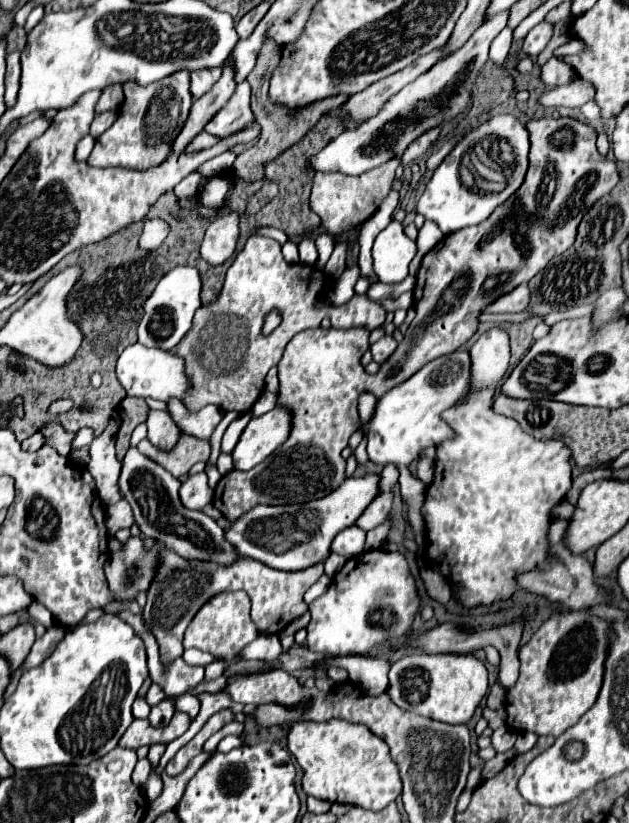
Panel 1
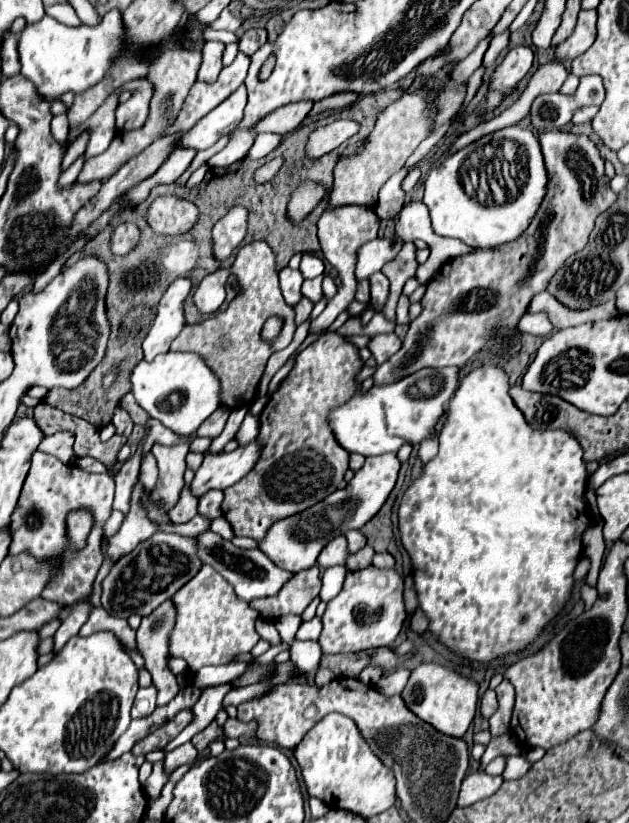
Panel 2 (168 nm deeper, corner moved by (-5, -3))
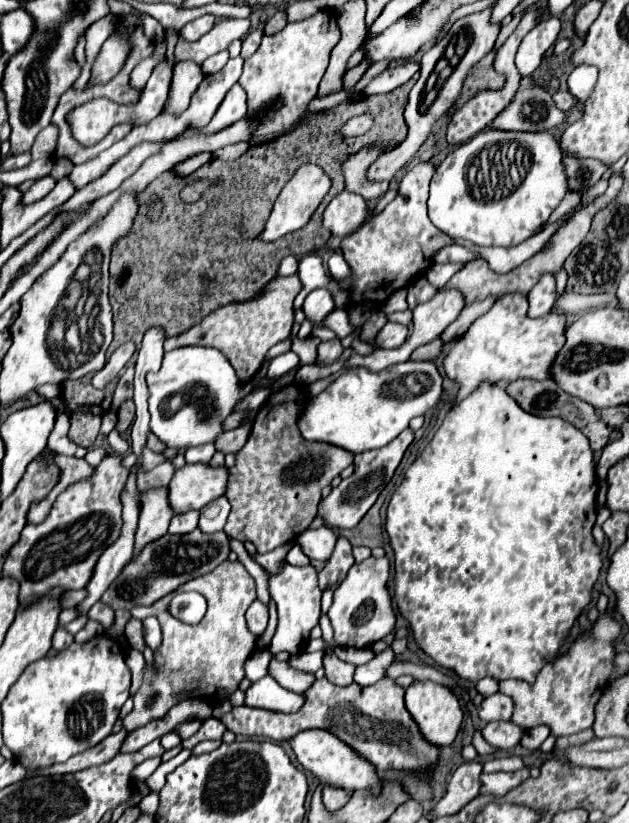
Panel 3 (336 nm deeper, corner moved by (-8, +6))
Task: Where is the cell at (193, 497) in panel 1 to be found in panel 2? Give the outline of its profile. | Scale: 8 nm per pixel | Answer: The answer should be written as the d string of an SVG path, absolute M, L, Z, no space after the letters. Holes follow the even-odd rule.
M182 491L178 505L168 513L170 521L172 521L174 525L188 523L188 521L196 515L196 505L198 505L198 501L192 501L192 497L188 497L188 493L184 493L184 491Z

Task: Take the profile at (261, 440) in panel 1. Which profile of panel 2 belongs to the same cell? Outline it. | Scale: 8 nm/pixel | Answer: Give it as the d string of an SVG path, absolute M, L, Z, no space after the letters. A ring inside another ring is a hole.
M252 441L246 447L238 447L232 453L218 453L206 455L194 479L190 483L190 491L194 497L202 497L212 489L228 489L230 485L238 483L246 473L250 473L252 465L256 465L260 457L260 445Z

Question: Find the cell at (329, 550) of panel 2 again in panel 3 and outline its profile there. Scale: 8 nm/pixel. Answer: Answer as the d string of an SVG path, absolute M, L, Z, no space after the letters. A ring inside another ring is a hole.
M321 526L317 530L307 530L307 532L301 532L297 542L301 544L303 552L311 558L311 560L319 560L319 562L327 562L331 558L331 552L335 548L335 542L337 542L337 536L331 528L327 526Z

